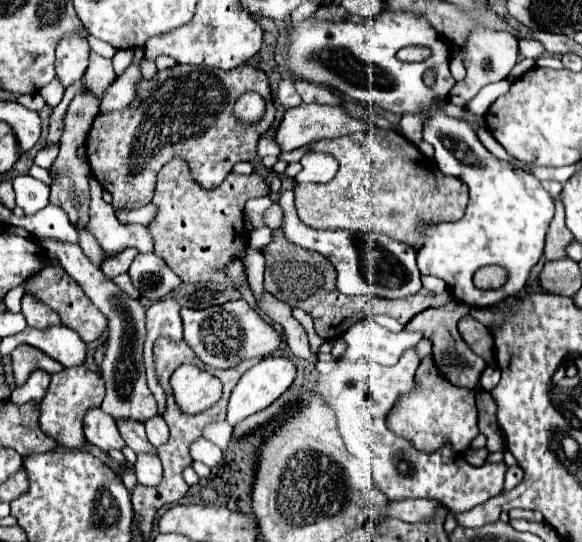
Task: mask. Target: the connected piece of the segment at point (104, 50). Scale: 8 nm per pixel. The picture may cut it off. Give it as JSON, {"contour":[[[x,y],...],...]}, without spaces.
{"contour":[[[90,36],[90,46],[92,46],[92,50],[96,50],[100,56],[104,56],[104,58],[112,58],[114,56],[114,52],[116,52],[116,48],[112,48],[110,44],[106,44],[106,42],[102,42],[102,40],[96,40],[94,36]]]}

